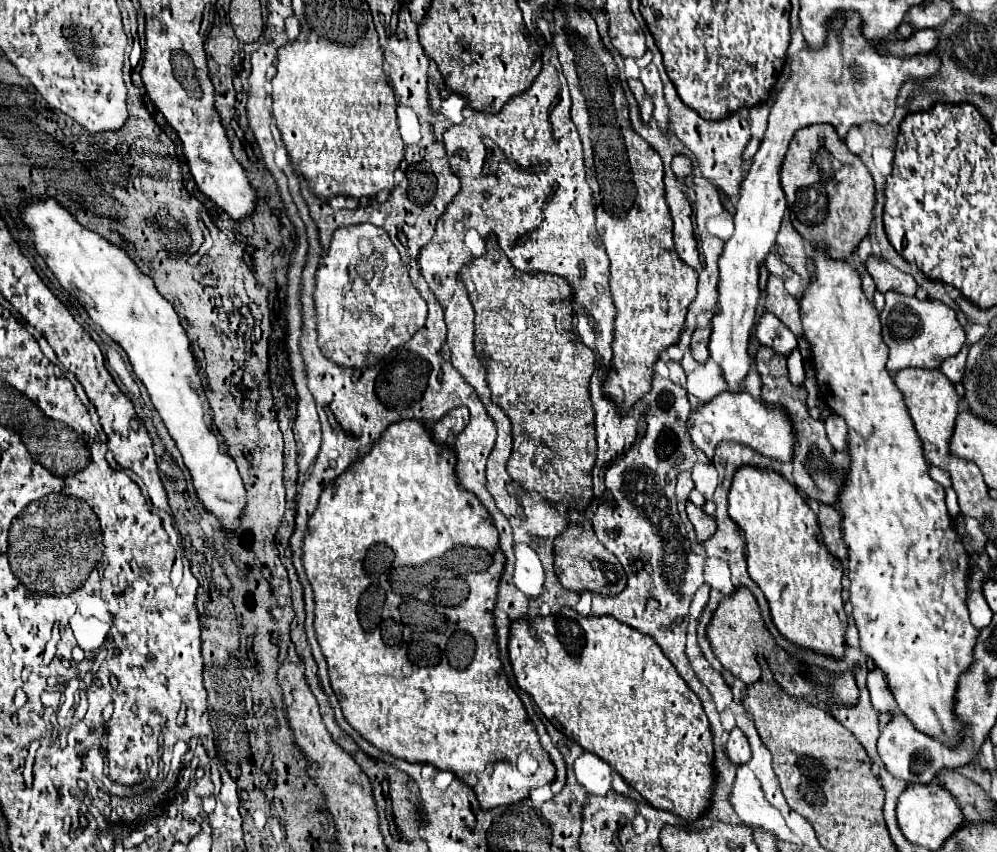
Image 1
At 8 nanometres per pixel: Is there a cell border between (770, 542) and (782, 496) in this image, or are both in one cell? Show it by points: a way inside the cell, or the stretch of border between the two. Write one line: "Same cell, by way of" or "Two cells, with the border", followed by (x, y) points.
Same cell, by way of (770, 528), (780, 518)

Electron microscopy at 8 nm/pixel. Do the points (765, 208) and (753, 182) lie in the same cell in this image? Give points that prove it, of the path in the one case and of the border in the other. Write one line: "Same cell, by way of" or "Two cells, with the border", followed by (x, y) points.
Same cell, by way of (760, 196)

